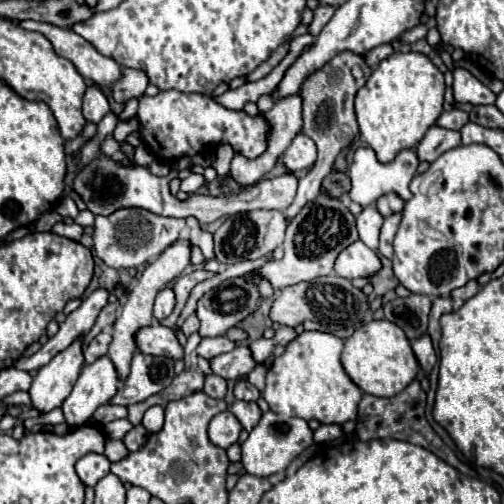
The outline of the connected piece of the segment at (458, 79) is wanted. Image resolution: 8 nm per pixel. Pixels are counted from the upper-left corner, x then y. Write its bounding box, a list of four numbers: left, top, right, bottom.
[452,68,496,104]

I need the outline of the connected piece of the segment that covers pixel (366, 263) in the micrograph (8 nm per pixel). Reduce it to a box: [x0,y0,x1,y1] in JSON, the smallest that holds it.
[334,240,380,278]

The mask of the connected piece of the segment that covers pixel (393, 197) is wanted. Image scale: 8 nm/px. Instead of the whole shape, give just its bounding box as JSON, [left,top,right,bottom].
[376,192,404,216]

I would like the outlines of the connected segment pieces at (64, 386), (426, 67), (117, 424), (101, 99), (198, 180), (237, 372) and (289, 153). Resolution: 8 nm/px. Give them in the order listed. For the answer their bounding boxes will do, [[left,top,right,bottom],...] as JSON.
[[30,338,84,412],[356,52,444,162],[104,420,132,440],[82,86,110,122],[180,172,206,194],[210,344,256,380],[280,134,316,172]]

